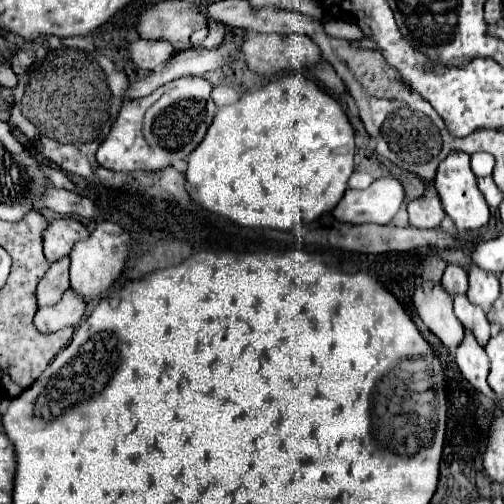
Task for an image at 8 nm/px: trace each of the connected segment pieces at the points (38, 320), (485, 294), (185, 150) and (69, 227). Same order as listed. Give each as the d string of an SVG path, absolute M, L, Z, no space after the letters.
M67 290L63 300L55 306L43 306L35 314L35 328L39 332L57 332L67 326L77 326L85 314L85 302L73 292Z
M471 266L467 298L471 304L481 306L485 312L489 312L493 302L499 298L499 276L487 270L481 270L477 266Z
M185 76L171 82L163 96L155 102L155 124L145 122L145 114L139 118L137 100L123 104L109 136L97 150L97 162L109 170L133 172L133 170L157 171L173 164L173 160L185 160L195 146L203 140L217 106L211 100L211 84L199 76Z
M61 218L49 224L49 228L43 234L43 246L45 246L45 258L49 262L57 262L63 256L69 256L75 242L81 242L87 238L89 230L71 218Z

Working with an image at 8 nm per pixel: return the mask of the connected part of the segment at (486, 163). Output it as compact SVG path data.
M479 152L471 156L471 168L475 172L475 176L491 176L493 168L495 168L495 158L487 152Z

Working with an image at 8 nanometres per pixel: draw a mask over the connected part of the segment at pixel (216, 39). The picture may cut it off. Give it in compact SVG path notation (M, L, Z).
M209 22L209 36L203 40L203 44L201 44L201 48L217 48L221 42L223 42L223 38L225 38L225 34L227 34L227 26L223 26L223 24L219 24L219 22Z

